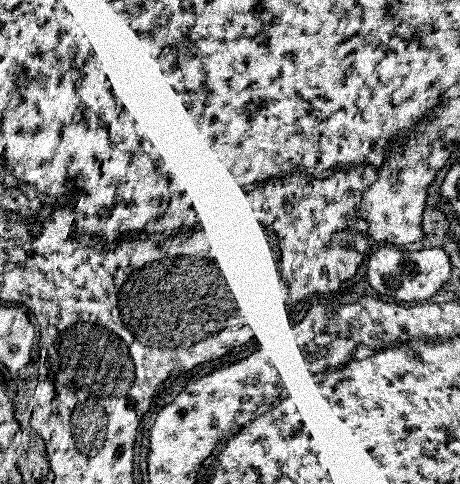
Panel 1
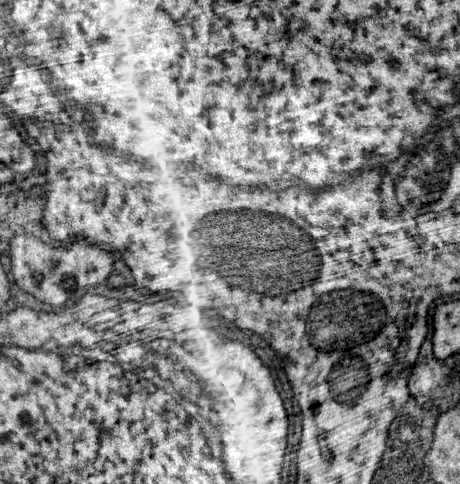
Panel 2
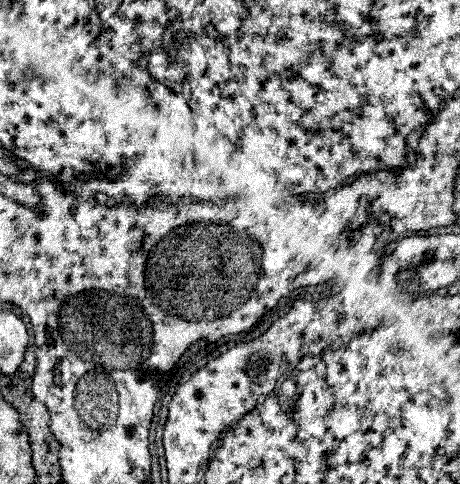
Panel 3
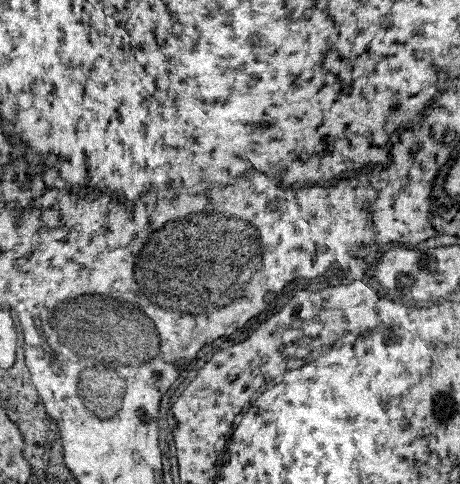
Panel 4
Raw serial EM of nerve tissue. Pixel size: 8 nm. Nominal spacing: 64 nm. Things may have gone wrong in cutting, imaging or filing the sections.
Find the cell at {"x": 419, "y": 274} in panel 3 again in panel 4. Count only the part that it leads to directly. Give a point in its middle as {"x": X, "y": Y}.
{"x": 423, "y": 274}

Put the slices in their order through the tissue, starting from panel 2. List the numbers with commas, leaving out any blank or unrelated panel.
2, 4, 1, 3

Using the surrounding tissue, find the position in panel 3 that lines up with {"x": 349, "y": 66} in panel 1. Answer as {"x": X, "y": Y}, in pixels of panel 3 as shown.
{"x": 331, "y": 75}

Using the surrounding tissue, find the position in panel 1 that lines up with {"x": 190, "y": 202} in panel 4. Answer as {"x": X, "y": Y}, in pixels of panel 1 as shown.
{"x": 172, "y": 241}

